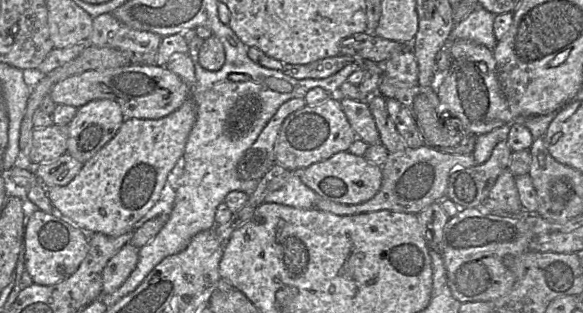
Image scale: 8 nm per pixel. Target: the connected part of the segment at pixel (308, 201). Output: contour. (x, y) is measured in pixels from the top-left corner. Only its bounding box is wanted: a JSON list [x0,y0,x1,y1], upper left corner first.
[264,170,320,209]

